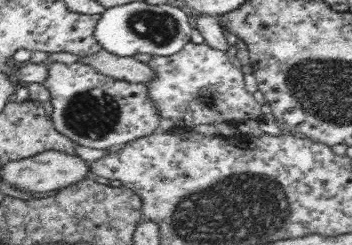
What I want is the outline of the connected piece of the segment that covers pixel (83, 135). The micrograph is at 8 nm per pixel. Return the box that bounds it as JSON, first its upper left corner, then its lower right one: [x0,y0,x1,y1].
[42,61,160,150]

